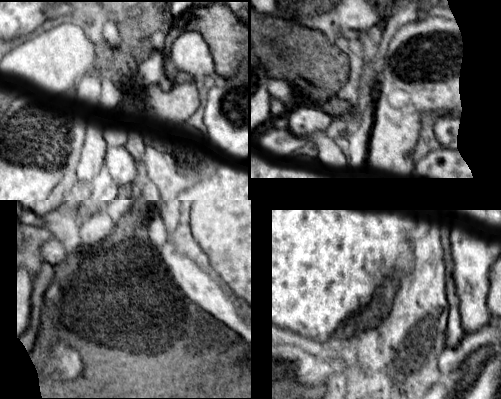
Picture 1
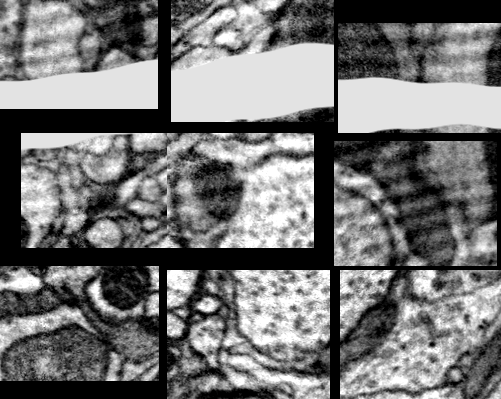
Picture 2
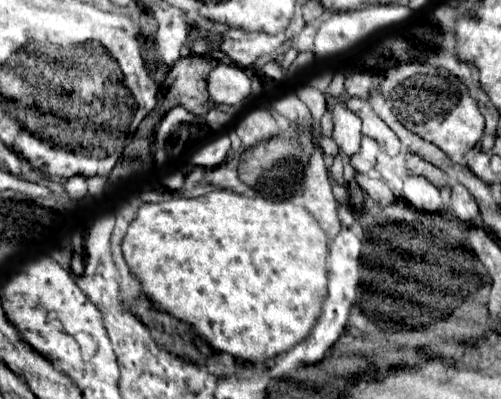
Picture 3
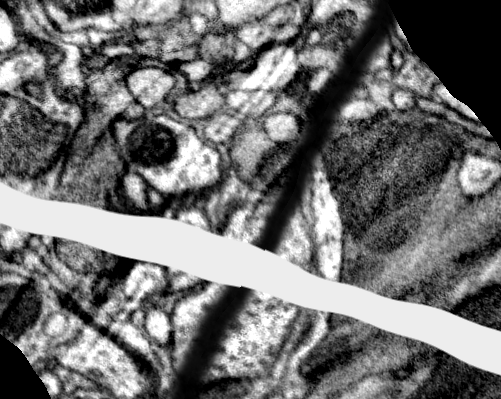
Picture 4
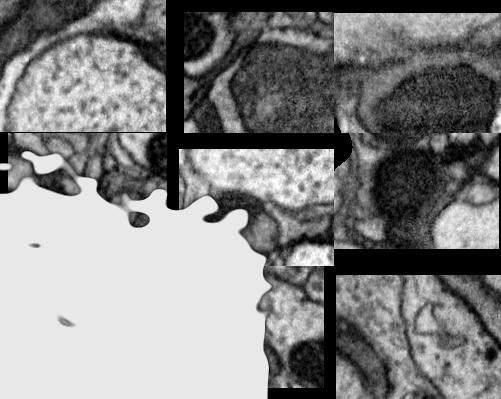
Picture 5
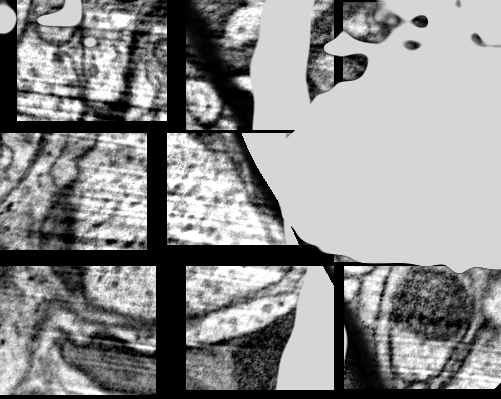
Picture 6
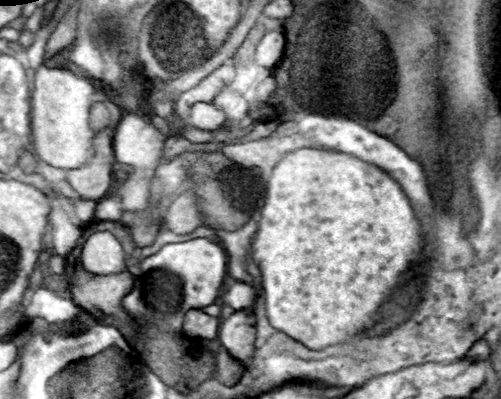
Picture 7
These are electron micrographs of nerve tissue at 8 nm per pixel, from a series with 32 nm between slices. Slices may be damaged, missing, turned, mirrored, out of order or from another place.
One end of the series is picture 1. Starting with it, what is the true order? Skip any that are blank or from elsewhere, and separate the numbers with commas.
1, 4, 6, 7, 3, 2, 5

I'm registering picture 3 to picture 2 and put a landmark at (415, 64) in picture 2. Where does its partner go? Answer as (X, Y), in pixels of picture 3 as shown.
(435, 343)

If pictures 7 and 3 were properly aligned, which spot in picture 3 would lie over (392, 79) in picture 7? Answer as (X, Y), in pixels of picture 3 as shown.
(404, 328)

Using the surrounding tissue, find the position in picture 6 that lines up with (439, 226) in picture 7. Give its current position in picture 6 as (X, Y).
(88, 319)

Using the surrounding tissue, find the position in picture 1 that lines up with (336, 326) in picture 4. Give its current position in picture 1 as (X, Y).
(239, 342)

